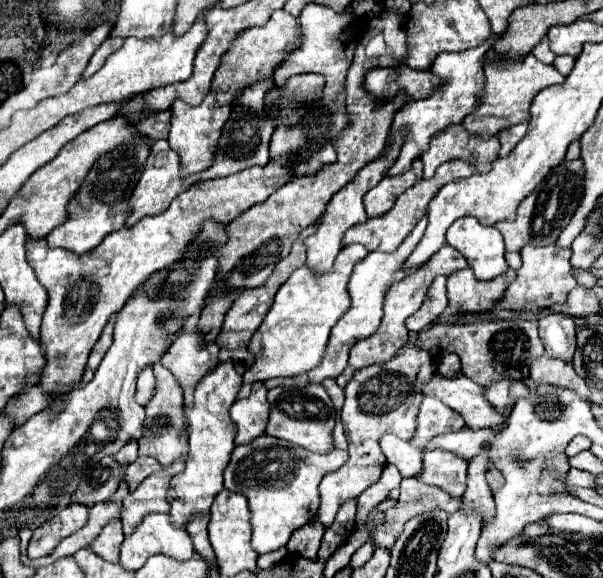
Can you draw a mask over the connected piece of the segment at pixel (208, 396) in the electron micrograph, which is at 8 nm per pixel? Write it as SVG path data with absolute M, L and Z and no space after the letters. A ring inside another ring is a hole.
M228 359L224 363L218 363L210 373L204 375L194 391L192 407L184 407L190 451L184 471L172 477L168 491L168 499L172 503L172 523L176 523L178 527L186 527L190 515L208 513L214 497L224 489L222 471L226 469L230 453L234 449L234 431L232 423L228 423L228 407L236 401L240 387L242 375L234 369L232 359Z

